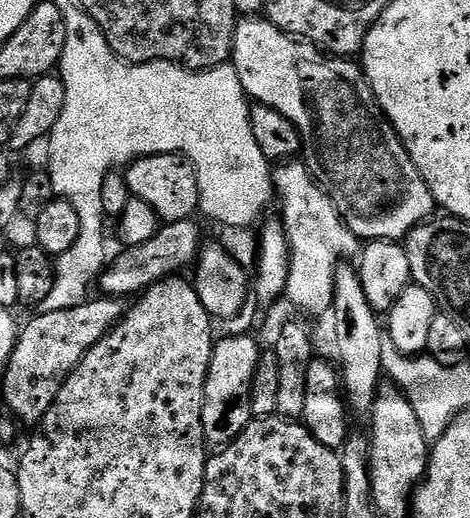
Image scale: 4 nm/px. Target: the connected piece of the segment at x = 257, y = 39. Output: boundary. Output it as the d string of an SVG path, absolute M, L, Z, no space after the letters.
M244 18L237 23L230 63L236 69L249 101L270 106L294 122L304 140L302 156L312 179L324 189L359 241L403 241L437 211L430 186L422 174L418 174L418 166L414 166L406 146L384 117L359 63L325 54L315 44L288 36L267 18Z

